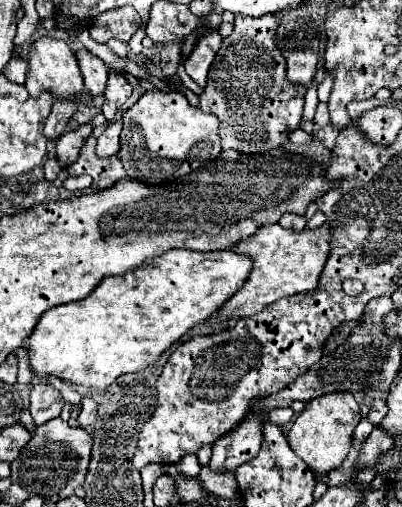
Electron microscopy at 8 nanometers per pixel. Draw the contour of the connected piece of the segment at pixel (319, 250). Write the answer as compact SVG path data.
M278 223L262 225L252 237L242 239L234 247L238 253L246 253L254 259L254 269L252 269L248 281L210 319L218 321L218 319L230 319L234 315L236 317L256 315L266 305L270 305L282 297L312 291L318 285L318 277L330 255L330 239L332 239L332 233L330 233L328 223L314 227L314 229L302 229L302 231L282 229Z

